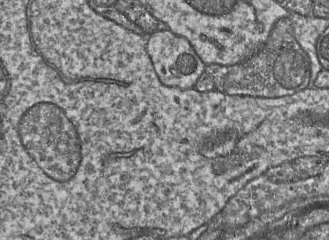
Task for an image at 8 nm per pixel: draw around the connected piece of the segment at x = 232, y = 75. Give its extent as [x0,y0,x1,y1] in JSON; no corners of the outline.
[205,18,310,98]

